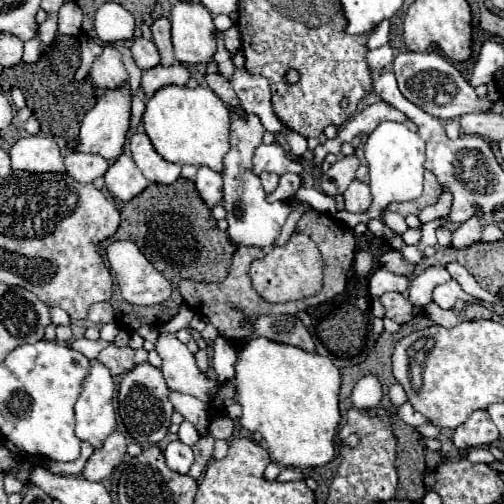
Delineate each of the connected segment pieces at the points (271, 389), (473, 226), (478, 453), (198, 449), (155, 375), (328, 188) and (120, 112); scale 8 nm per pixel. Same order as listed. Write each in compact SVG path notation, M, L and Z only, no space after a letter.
M254 338L238 352L236 384L236 400L242 406L240 426L264 436L276 464L316 468L332 462L342 416L338 410L340 372L331 357L276 344L268 338Z
M474 214L468 222L464 222L458 230L454 230L454 240L452 240L452 246L454 248L466 248L474 242L478 242L482 238L482 226L480 226L480 220L478 216Z
M472 448L466 456L470 462L486 462L486 464L494 464L496 458L490 454L488 448Z
M204 436L204 438L200 438L194 446L192 446L192 450L194 450L194 456L196 456L196 460L194 460L194 464L192 464L192 468L190 468L190 476L192 478L196 478L196 480L200 480L202 478L202 474L204 474L204 470L206 470L206 466L208 466L208 462L212 460L212 456L214 456L214 436Z
M138 364L134 370L124 374L118 400L120 400L122 422L128 428L134 442L138 442L140 446L150 446L150 444L158 444L168 434L170 416L174 410L168 400L168 386L158 368L150 364Z
M344 156L336 164L330 166L330 170L322 176L322 192L326 196L340 196L350 186L350 182L356 176L356 170L360 166L360 160L352 156Z
M122 86L118 90L106 90L104 96L96 102L96 106L84 116L78 138L74 146L68 148L68 152L94 152L94 154L98 152L108 162L116 160L122 154L126 132L130 128L130 100L132 96L130 96L128 86Z

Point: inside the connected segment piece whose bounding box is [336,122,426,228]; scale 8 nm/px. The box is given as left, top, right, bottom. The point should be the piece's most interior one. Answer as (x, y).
(396, 155)

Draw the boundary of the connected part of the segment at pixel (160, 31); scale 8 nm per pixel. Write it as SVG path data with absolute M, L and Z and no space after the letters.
M158 18L152 24L152 42L156 44L162 66L174 64L174 52L172 52L172 40L170 40L170 22L166 18Z

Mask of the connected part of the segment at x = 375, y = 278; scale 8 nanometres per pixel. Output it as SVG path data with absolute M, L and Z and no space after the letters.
M376 270L370 276L370 284L368 284L368 292L372 298L380 298L386 292L404 292L408 290L410 280L386 270Z

